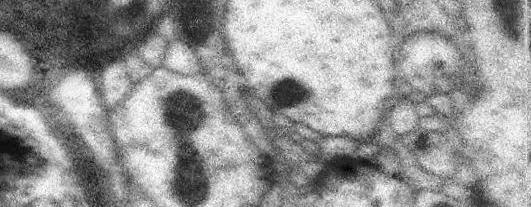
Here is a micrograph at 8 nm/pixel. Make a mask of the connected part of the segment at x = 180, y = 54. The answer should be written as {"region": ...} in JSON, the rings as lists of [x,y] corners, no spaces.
{"region":[[[171,38],[167,45],[162,65],[176,73],[196,75],[204,73],[198,54],[180,38]]]}

